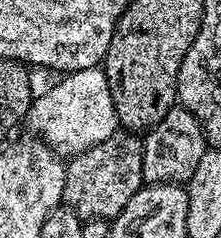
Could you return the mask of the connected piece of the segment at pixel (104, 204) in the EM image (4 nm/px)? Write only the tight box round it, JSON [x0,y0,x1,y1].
[63,131,145,221]

